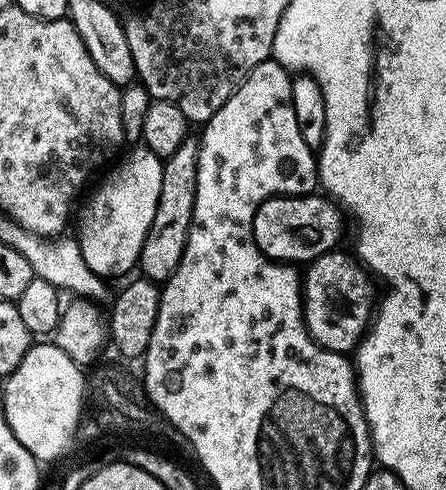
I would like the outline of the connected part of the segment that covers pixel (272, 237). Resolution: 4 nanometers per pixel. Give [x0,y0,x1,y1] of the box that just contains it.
[253,194,344,265]

